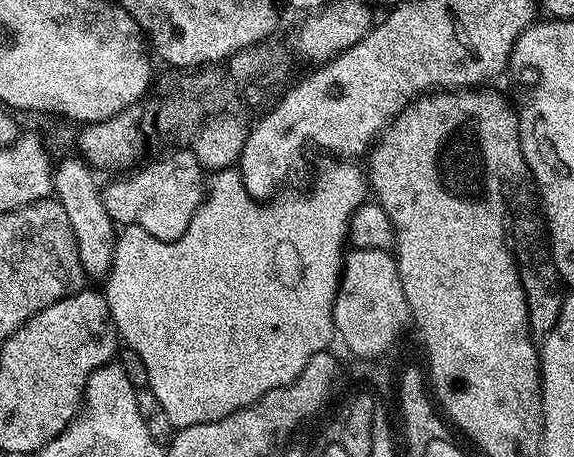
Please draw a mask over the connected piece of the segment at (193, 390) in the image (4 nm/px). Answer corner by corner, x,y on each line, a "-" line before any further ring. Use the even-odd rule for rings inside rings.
332,160
329,162
332,163
317,172
316,179
312,182
312,191
309,194
280,192
263,204
248,195
240,179
239,169
229,168
215,171
211,175
204,201
200,203
200,207
188,221
184,235
174,242
158,240
154,236
150,236
150,232
137,226
126,226
119,231
114,248
114,260
107,279
103,283
102,293
108,302
110,316
116,325
119,341
127,349
138,352
142,364
146,364
147,389
152,390
154,396
158,396
158,404
162,404
162,409
166,411
170,424
176,430
194,424
210,424
214,420
222,420
226,416
254,404
262,396
266,396
266,392
290,384
296,379
298,372
302,372
302,368
306,368
310,356
328,350
331,347
332,338
334,342
332,309
340,287
340,275
344,272
348,221
353,212
360,207
361,202
365,201
366,178
361,167
359,170
356,167
359,165
353,164
351,161

